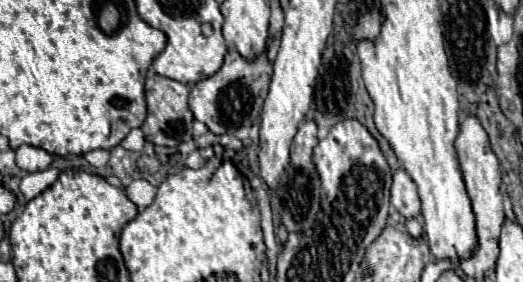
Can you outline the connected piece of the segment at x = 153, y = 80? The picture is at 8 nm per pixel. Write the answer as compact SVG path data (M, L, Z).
M147 72L145 96L147 112L157 122L165 138L173 138L177 144L191 140L193 114L187 106L189 88L177 80Z

